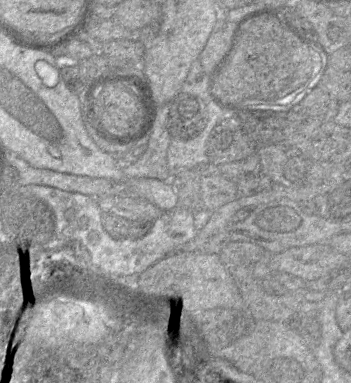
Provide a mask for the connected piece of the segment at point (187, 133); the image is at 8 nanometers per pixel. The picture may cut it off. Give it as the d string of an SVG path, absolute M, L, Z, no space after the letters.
M179 92L170 102L168 129L172 138L193 138L208 121L207 102L186 92Z

